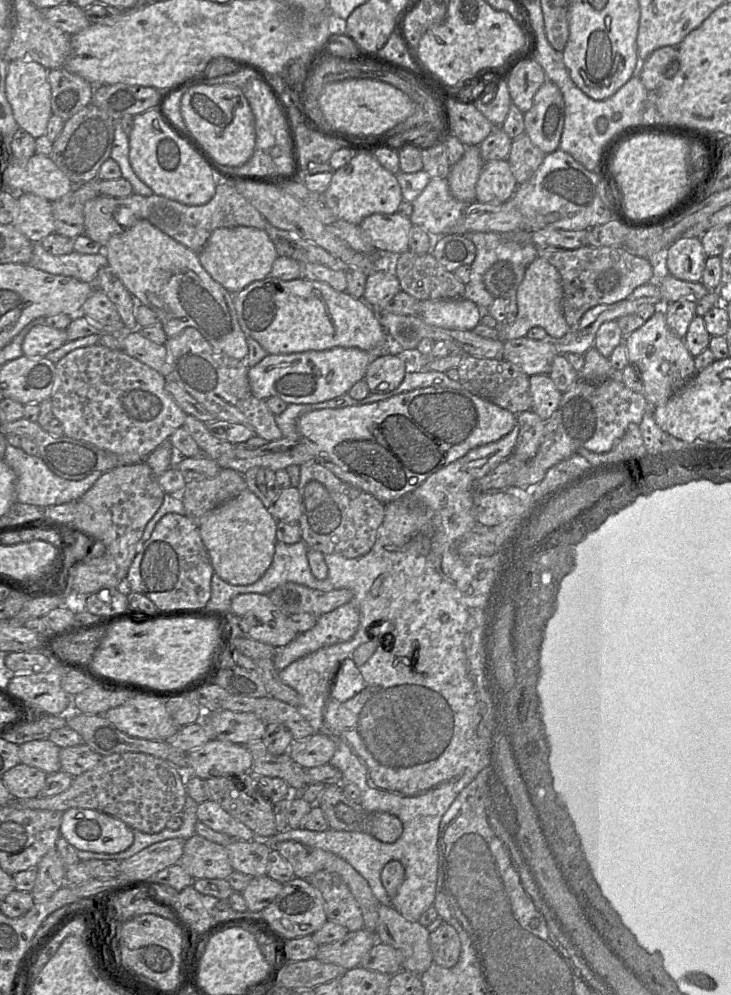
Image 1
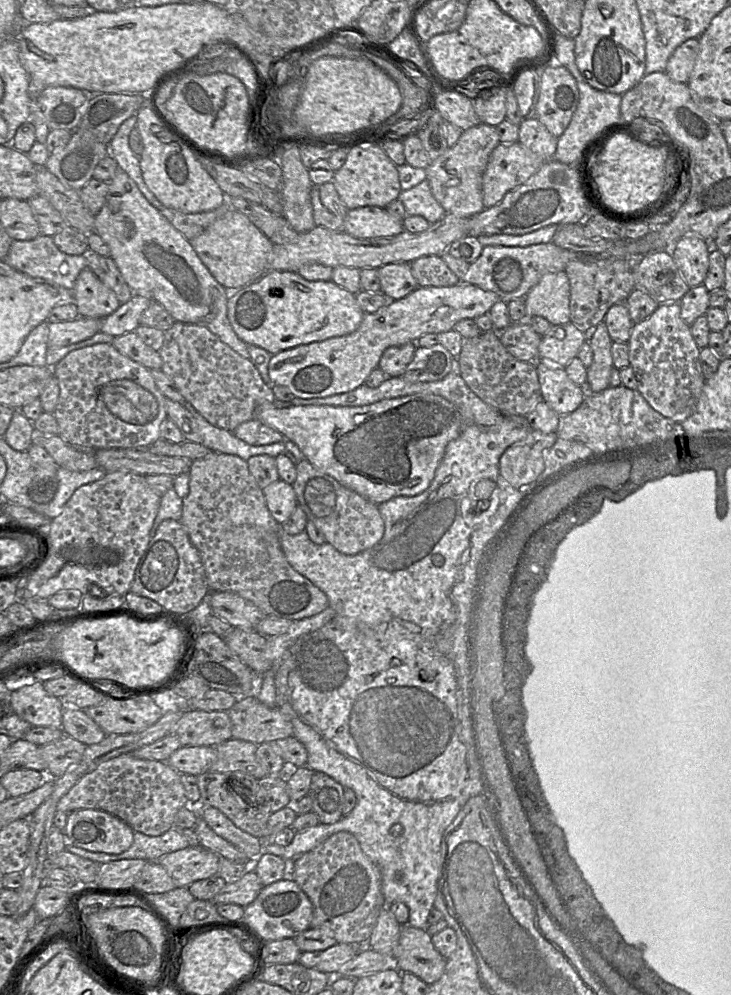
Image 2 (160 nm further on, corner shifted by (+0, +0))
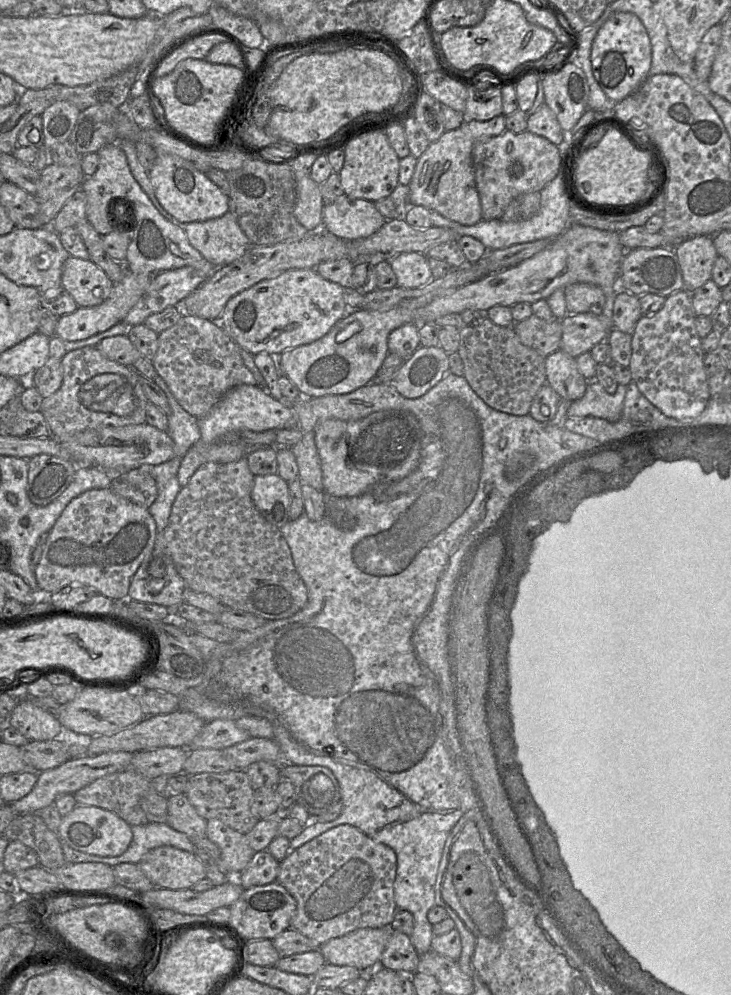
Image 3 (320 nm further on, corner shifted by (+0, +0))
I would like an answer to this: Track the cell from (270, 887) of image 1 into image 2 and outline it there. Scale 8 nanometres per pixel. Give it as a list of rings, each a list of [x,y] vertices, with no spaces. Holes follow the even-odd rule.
[[[248,868],[244,875],[233,883],[225,886],[212,898],[214,904],[237,904],[242,907],[250,904],[263,888],[258,875],[252,868]]]

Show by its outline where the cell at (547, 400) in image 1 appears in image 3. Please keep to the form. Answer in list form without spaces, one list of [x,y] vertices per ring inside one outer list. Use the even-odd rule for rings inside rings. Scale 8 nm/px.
[[[558,350],[545,358],[545,367],[546,383],[561,399],[573,402],[584,396],[588,380],[579,371],[574,357]]]

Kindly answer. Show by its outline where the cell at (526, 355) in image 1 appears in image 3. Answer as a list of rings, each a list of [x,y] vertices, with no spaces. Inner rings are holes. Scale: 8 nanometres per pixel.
[[[592,313],[567,314],[561,320],[561,327],[560,350],[574,358],[590,352],[596,344],[605,341],[611,331],[601,315]]]

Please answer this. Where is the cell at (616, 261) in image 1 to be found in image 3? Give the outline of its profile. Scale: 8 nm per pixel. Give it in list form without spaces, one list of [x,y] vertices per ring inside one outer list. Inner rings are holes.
[[[574,283],[564,288],[567,314],[592,313],[600,315],[606,298],[603,290],[589,283]]]

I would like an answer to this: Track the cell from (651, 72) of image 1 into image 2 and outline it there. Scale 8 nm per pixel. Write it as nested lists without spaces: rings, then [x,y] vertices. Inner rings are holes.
[[[692,38],[678,46],[668,60],[665,73],[675,82],[688,83],[699,54],[699,39]]]

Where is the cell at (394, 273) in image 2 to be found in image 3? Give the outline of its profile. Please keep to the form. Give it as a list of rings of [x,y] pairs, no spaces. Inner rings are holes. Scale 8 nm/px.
[[[400,253],[390,259],[390,264],[399,287],[417,288],[426,285],[433,279],[428,257],[424,253]]]

